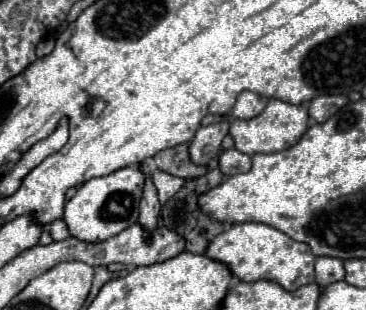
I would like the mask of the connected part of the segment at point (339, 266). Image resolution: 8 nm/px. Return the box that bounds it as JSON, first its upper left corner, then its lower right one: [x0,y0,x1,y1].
[315,258,345,288]

